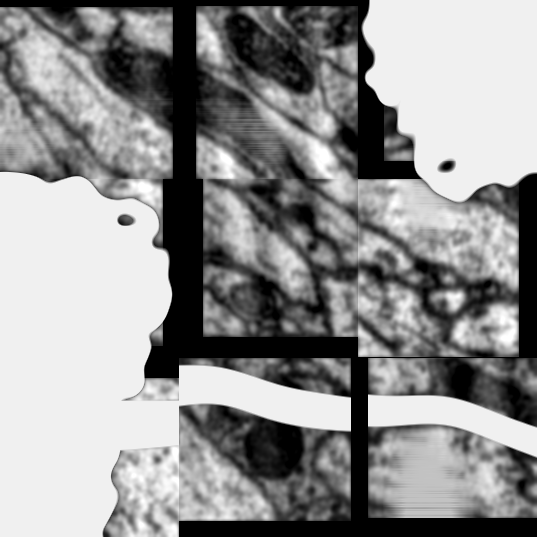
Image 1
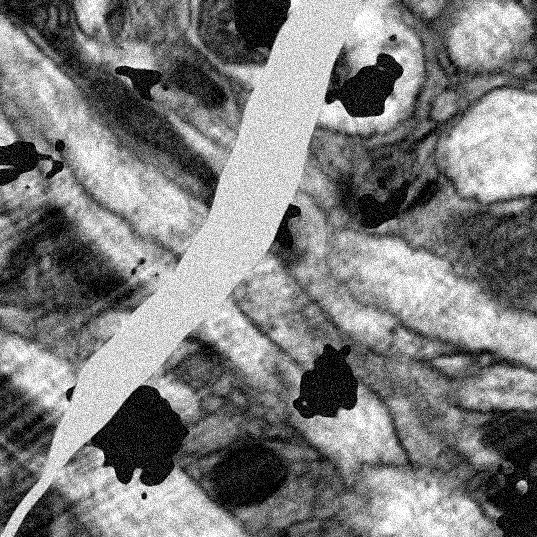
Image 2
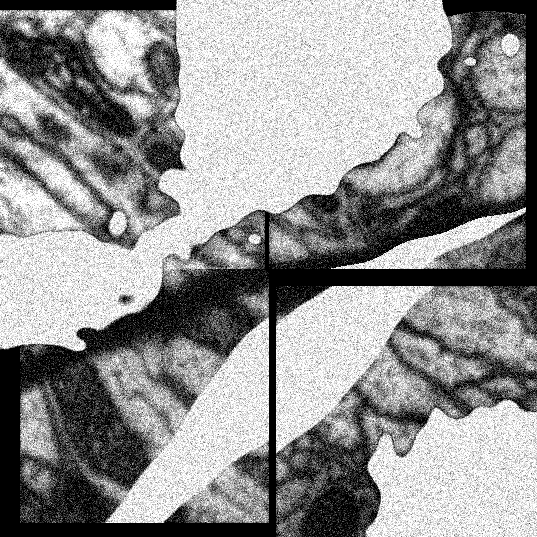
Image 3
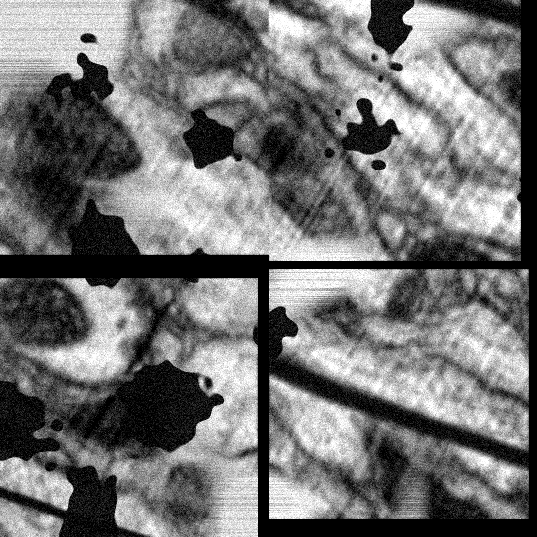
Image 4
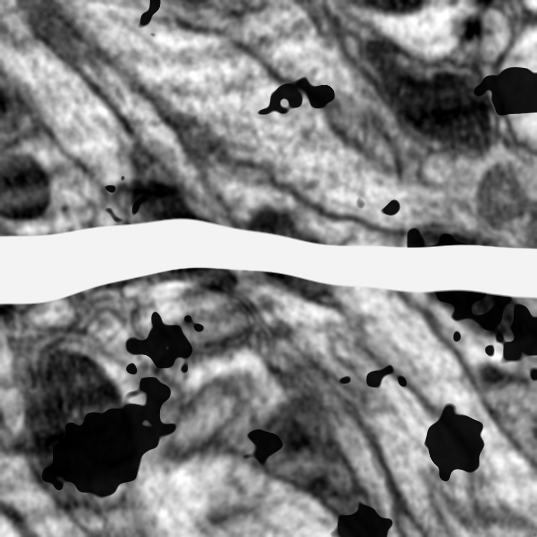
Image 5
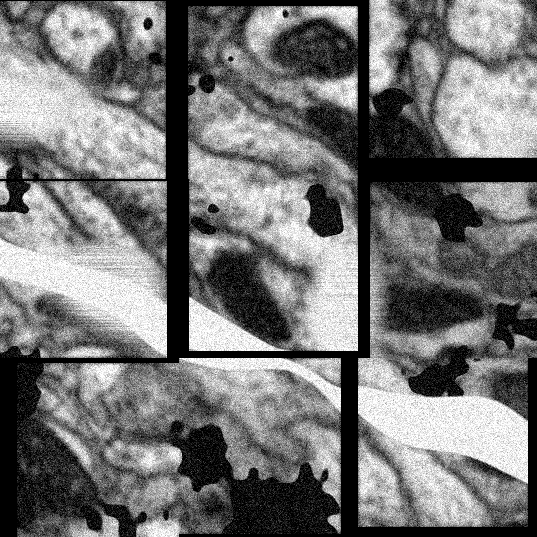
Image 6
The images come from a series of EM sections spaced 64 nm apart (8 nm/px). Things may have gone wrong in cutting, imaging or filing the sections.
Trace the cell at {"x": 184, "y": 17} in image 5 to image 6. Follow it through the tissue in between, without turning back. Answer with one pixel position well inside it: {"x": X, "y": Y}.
{"x": 127, "y": 94}

